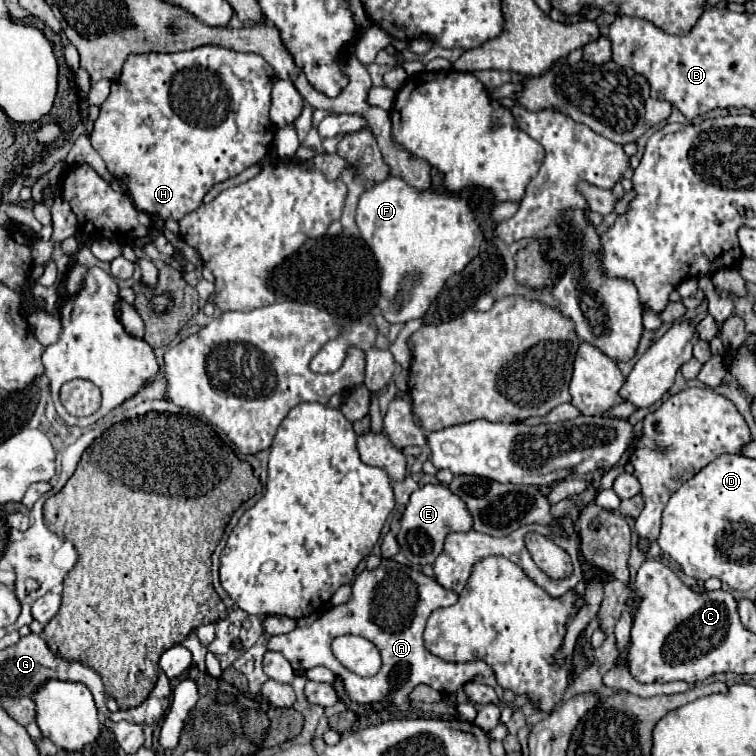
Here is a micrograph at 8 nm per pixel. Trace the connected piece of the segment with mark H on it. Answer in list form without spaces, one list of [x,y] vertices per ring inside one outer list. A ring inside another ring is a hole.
[[[199,46],[193,50],[183,50],[183,52],[171,52],[171,54],[159,54],[159,52],[143,52],[143,54],[129,54],[121,74],[113,80],[111,84],[111,94],[103,102],[99,118],[95,120],[93,132],[89,134],[93,148],[101,154],[101,158],[107,164],[107,170],[121,180],[127,186],[127,192],[133,200],[133,204],[147,214],[153,214],[161,220],[181,220],[183,216],[191,214],[197,206],[201,206],[201,198],[207,194],[207,190],[223,182],[231,176],[237,176],[245,168],[261,162],[269,150],[269,144],[273,142],[275,136],[275,124],[269,120],[269,108],[271,108],[271,86],[275,82],[275,72],[273,68],[259,56],[259,54],[245,54],[245,52],[235,52],[229,48],[221,46]]]

